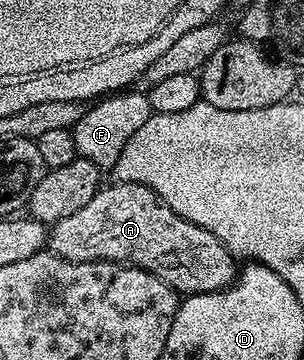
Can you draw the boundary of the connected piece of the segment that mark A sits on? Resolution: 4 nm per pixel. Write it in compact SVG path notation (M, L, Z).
M116 181L101 187L86 207L51 226L46 245L71 261L119 261L153 273L181 295L226 289L238 276L238 265L219 239L174 211L150 187Z

